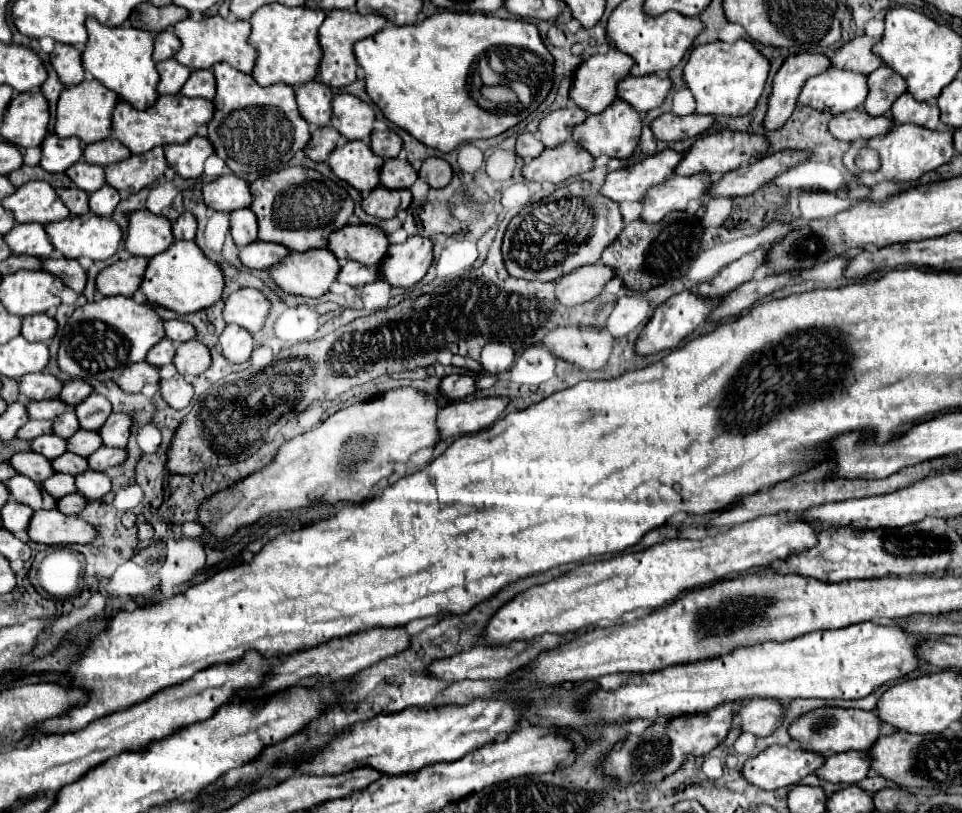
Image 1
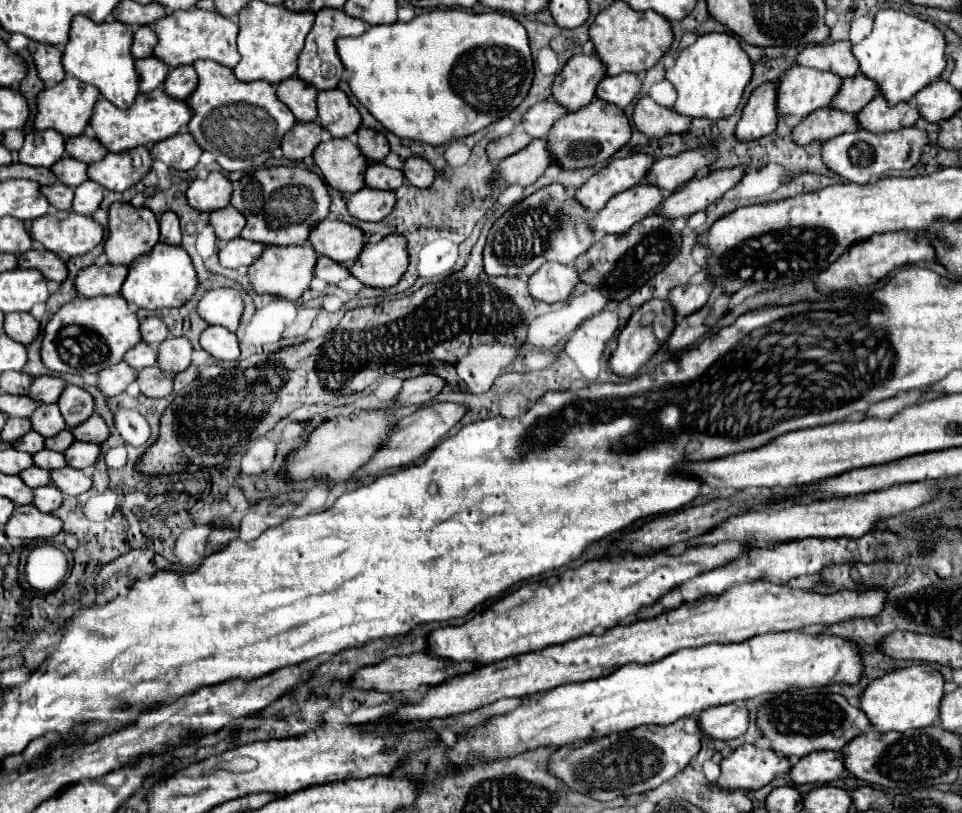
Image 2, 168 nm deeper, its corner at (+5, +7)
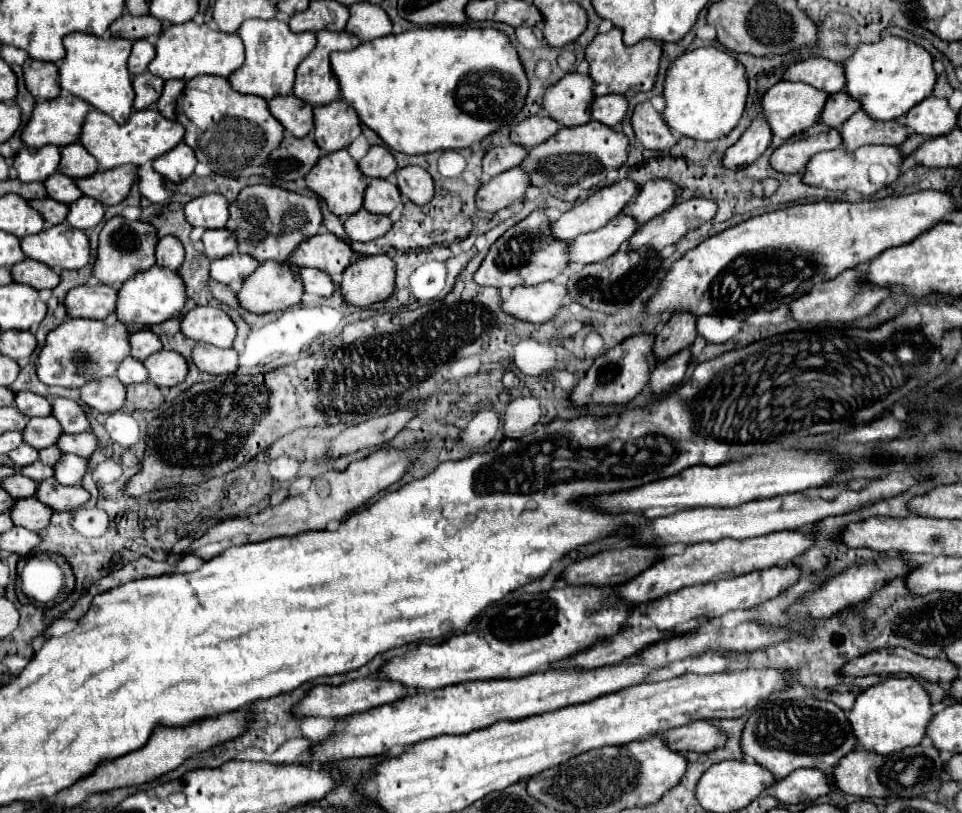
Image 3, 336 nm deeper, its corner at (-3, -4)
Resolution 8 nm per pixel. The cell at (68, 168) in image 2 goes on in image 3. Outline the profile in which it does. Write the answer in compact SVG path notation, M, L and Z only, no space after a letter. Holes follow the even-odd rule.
M56 172L52 174L50 178L44 180L44 186L46 186L46 192L50 198L58 200L58 202L64 202L64 204L72 204L76 202L76 198L80 198L80 190L76 190L76 184L72 178Z

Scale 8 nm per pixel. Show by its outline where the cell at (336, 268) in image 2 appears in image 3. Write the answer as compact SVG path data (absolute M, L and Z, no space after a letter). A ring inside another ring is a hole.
M300 268L300 280L306 294L318 294L318 296L332 296L336 290L332 278L316 268Z

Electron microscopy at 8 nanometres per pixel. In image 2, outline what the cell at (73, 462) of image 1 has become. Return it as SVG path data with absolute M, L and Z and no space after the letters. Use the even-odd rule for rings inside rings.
M44 449L44 451L38 451L34 455L34 463L36 467L42 467L42 469L60 469L60 467L66 467L66 459L64 459L64 453L58 453L58 451L50 451L50 449Z

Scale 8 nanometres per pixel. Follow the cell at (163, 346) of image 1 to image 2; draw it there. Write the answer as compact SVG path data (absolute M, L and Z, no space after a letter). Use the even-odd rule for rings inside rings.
M138 343L136 347L132 347L126 355L124 355L124 361L128 365L132 365L136 371L144 369L144 367L150 367L150 365L156 365L158 363L158 353L152 345L148 343Z

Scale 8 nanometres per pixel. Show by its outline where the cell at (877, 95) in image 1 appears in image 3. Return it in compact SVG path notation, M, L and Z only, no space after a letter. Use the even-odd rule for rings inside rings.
M836 92L832 96L828 96L830 100L826 100L818 122L830 126L830 128L840 128L854 112L860 110L860 106L856 106L856 102L852 102L852 98L848 98L846 92Z

